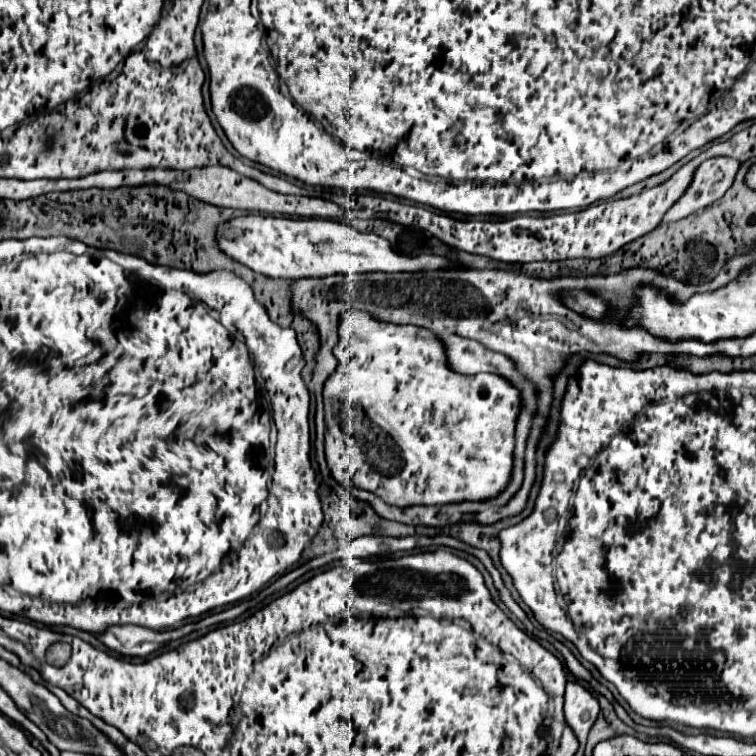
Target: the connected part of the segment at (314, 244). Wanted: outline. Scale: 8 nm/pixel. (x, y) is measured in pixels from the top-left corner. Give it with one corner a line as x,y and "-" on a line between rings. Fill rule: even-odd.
241,216
219,228
219,246
235,258
237,262
249,266
251,270
271,276
271,278
323,278
331,274
357,274
357,272
419,272
435,268
457,266
447,258
421,254
417,258
407,258
389,246
389,242
377,234
361,234
339,220
301,220
301,218
279,218
279,216

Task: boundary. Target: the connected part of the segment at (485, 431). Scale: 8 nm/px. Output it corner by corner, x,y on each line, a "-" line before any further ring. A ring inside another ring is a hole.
351,310
343,314
335,354
339,358
339,368
325,382
323,392
327,420
325,454
331,474
341,484
371,490
385,502
397,506
443,504
445,500
461,502
465,498
485,500
507,486
521,400
519,392
503,377
489,373
456,373
448,367
443,346
431,332
415,326
379,322
365,312
351,314
-
339,386
341,398
333,398
335,414
331,414
331,396
335,396
-
429,392
435,392
435,398
431,398

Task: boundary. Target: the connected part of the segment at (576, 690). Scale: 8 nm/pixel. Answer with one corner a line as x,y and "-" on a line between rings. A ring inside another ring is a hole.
567,682
565,690
565,720
573,728
577,740
585,744
587,732
597,720
599,702
597,698
578,682

